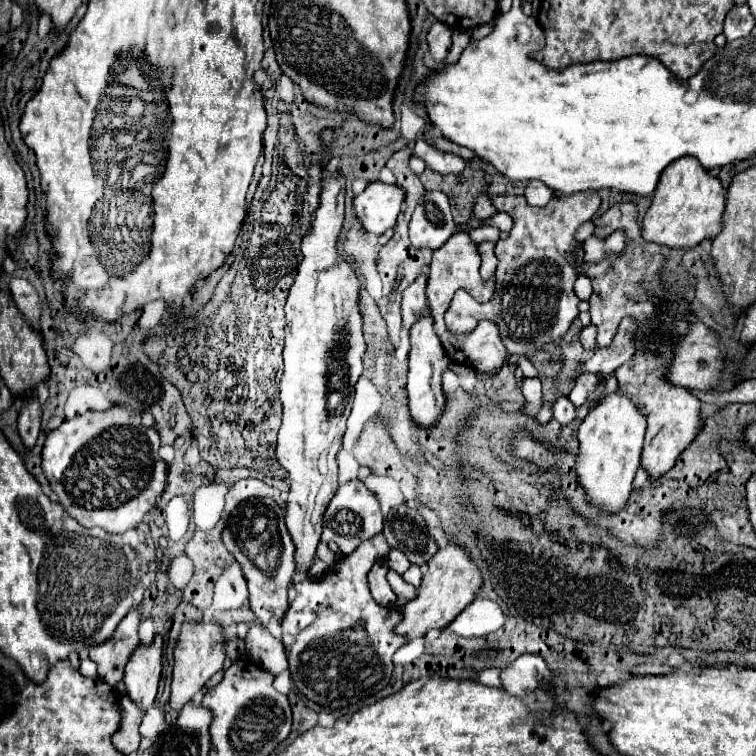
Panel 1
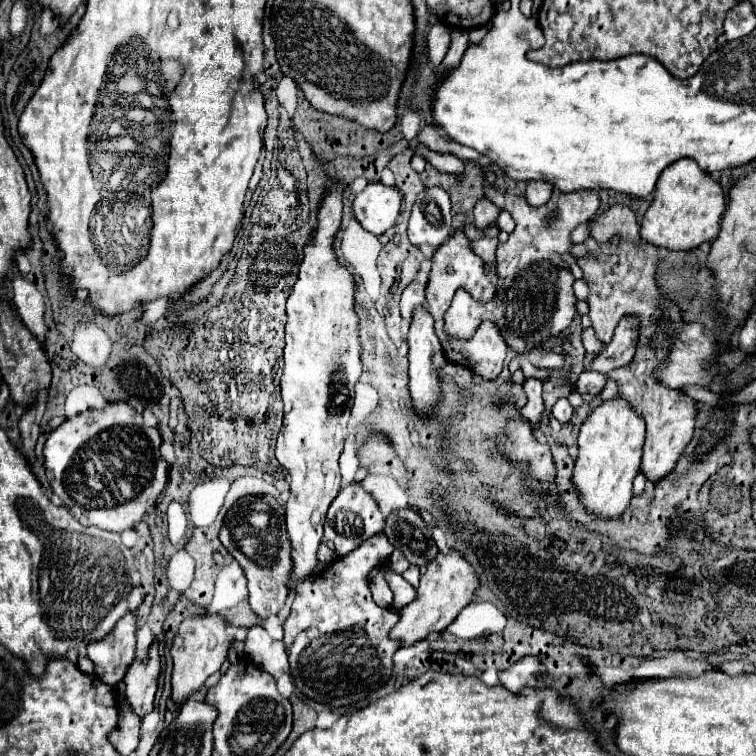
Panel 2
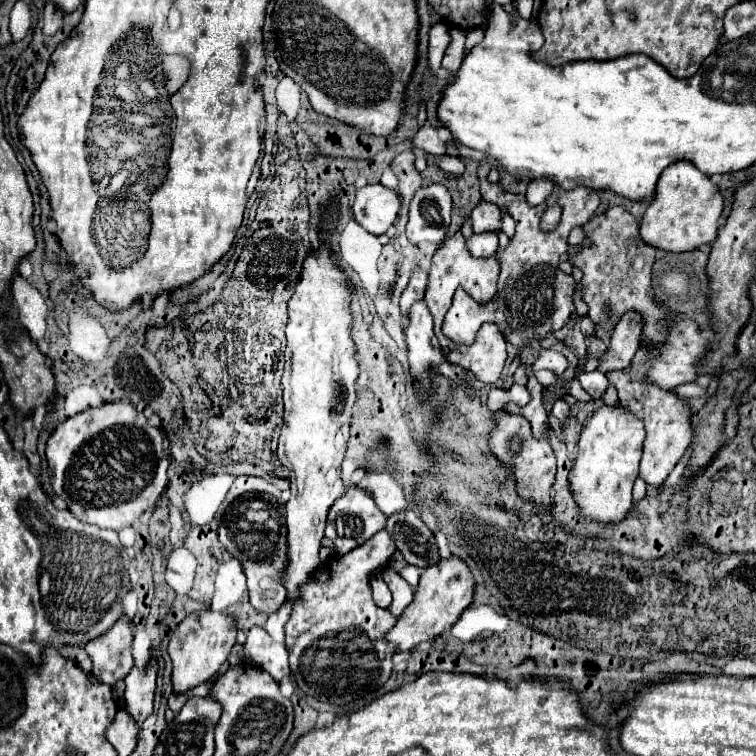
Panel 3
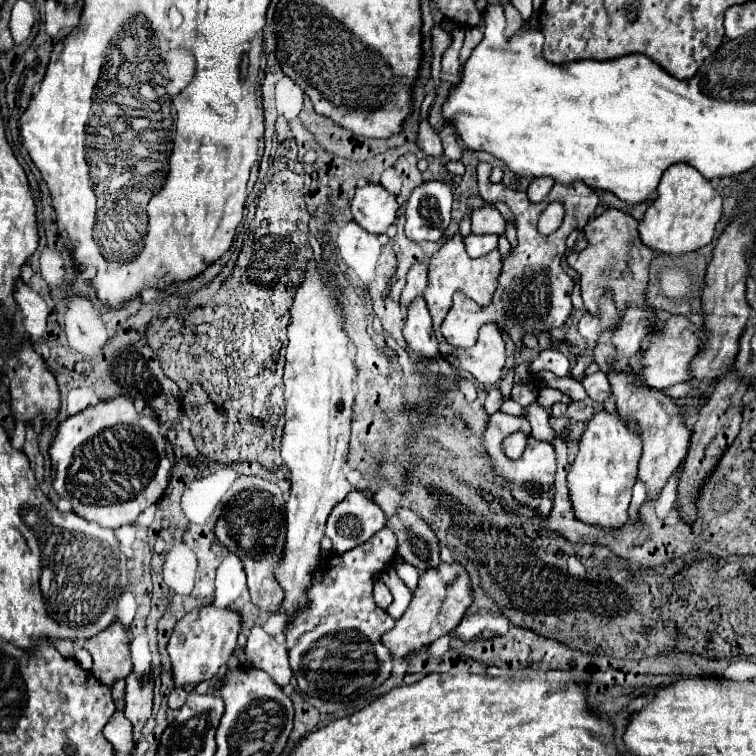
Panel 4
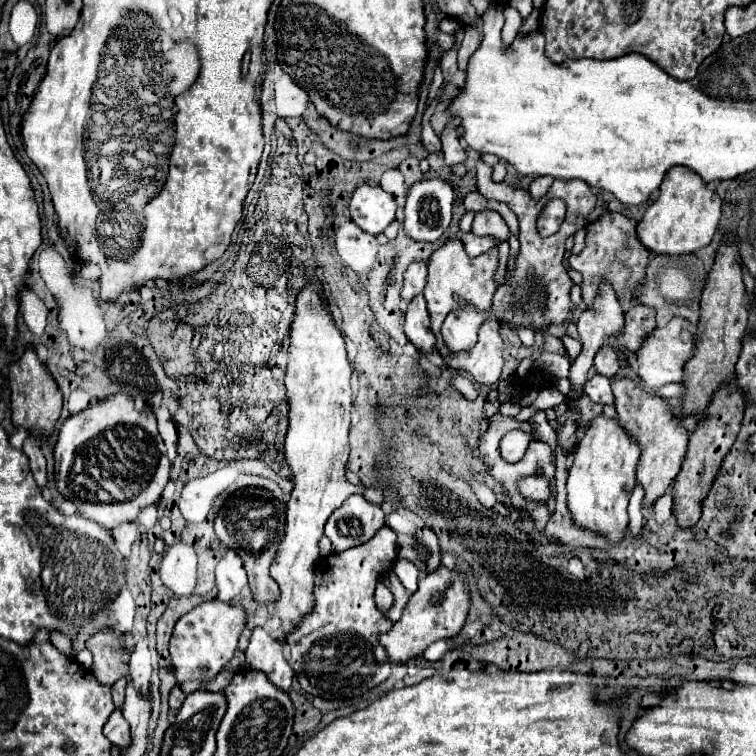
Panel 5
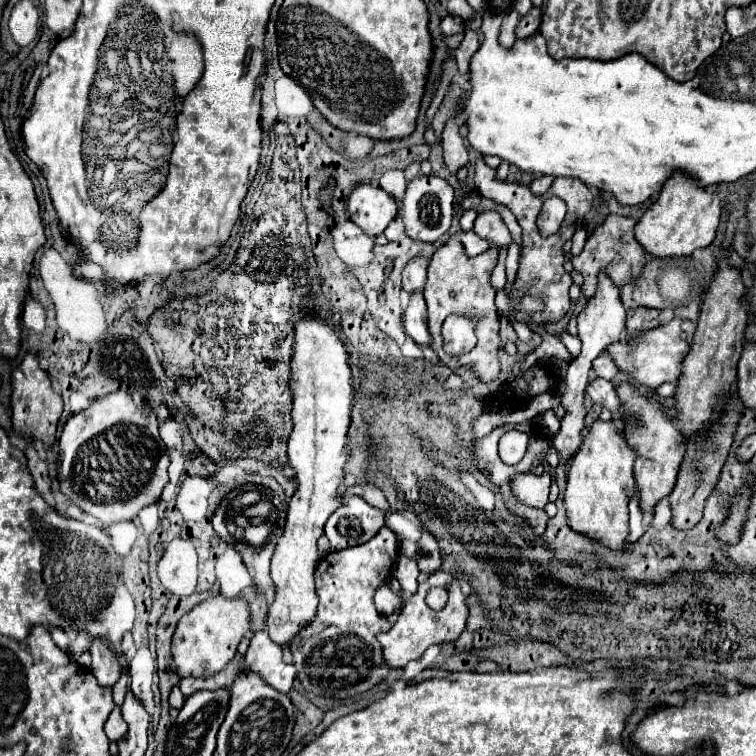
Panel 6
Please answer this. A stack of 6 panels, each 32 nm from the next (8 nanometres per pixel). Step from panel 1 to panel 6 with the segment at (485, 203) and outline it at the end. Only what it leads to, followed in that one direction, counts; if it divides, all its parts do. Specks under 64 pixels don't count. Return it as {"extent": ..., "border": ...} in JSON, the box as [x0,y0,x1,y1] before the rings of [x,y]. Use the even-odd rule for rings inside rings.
{"extent":[472,212,510,248],"border":[[[480,212],[474,220],[474,228],[472,228],[480,238],[486,238],[492,246],[500,248],[500,246],[508,246],[510,244],[510,232],[504,224],[504,220],[500,218],[498,212]]]}

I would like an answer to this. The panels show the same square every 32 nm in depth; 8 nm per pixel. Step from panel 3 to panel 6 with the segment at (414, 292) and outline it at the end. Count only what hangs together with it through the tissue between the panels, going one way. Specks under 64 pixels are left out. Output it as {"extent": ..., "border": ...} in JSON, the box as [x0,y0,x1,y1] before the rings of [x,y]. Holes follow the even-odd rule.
{"extent":[402,258,428,296],"border":[[[414,258],[404,268],[404,272],[402,272],[402,290],[408,296],[412,292],[422,292],[424,284],[426,284],[426,268],[428,268],[426,258]]]}

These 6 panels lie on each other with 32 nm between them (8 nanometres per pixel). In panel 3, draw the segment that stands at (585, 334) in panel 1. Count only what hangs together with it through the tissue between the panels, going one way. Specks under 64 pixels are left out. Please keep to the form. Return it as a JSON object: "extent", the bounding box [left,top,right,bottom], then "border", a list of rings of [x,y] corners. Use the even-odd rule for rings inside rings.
{"extent":[584,336,608,358],"border":[[[584,336],[584,338],[586,338],[586,350],[588,350],[588,354],[590,354],[590,356],[600,358],[600,356],[606,352],[608,344],[606,344],[606,342],[602,342],[600,338],[596,338],[596,336]]]}

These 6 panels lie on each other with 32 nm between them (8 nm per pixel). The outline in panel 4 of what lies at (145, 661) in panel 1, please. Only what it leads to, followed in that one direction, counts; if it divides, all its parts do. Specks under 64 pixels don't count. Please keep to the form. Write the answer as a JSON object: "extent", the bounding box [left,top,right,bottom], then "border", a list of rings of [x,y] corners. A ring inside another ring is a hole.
{"extent":[126,672,154,744],"border":[[[132,672],[126,678],[126,718],[134,724],[134,738],[136,744],[142,738],[142,728],[152,714],[152,690],[154,690],[154,678],[150,676],[146,682],[138,678],[136,672]]]}

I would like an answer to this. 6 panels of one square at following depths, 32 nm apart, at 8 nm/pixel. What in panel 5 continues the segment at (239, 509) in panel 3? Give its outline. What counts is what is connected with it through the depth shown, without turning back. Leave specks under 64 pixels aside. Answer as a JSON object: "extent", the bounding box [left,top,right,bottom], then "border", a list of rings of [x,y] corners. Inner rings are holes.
{"extent":[214,488,284,606],"border":[[[242,488],[234,492],[222,506],[214,520],[214,530],[220,542],[232,548],[244,562],[248,572],[248,584],[252,596],[258,604],[272,606],[280,598],[280,588],[270,576],[272,560],[276,558],[276,548],[280,546],[280,536],[284,536],[284,502],[274,498],[262,488]]]}

